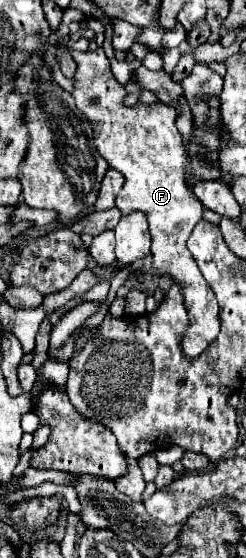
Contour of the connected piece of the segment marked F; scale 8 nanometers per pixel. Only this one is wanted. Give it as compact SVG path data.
M103 47L87 53L73 53L73 59L77 63L71 91L75 105L93 127L99 153L107 159L111 169L119 171L125 177L125 185L119 191L115 205L121 209L123 215L137 209L147 215L153 239L153 269L157 275L169 273L173 281L183 283L183 297L191 319L189 331L185 333L183 341L183 353L187 357L197 357L219 333L219 303L185 247L185 241L201 219L203 207L185 183L185 157L181 135L175 125L177 111L161 101L153 105L137 101L137 105L127 107L127 91L113 77Z

